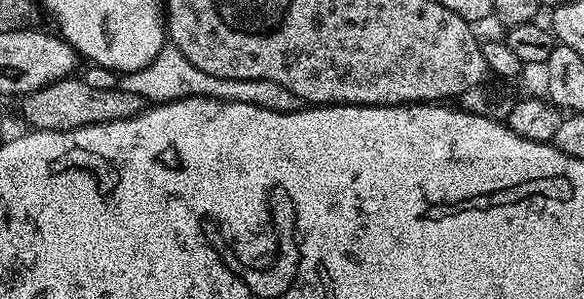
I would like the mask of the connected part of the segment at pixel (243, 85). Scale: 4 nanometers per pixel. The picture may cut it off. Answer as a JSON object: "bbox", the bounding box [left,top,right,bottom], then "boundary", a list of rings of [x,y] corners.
{"bbox":[118,43,299,112],"boundary":[[[168,43],[155,56],[154,63],[139,69],[137,72],[121,74],[118,78],[118,89],[136,94],[150,103],[179,101],[186,97],[212,97],[216,100],[240,101],[264,106],[270,110],[291,112],[299,106],[299,98],[287,91],[281,84],[270,80],[222,80],[218,76],[206,74],[192,63],[176,45]]]}

